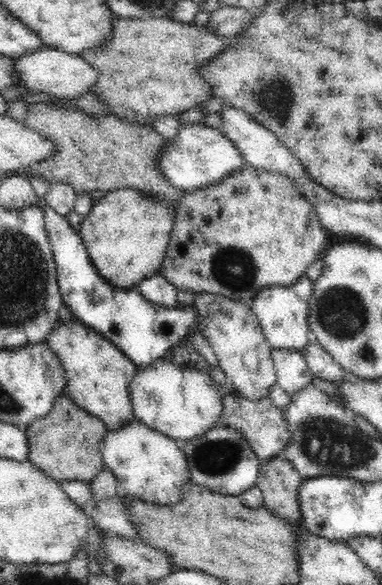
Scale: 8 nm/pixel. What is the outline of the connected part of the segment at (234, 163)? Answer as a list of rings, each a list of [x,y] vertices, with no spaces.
[[[184,124],[178,129],[177,136],[168,140],[166,149],[160,155],[160,166],[165,178],[185,193],[220,182],[222,178],[248,166],[248,160],[241,155],[236,144],[219,130],[204,125]]]

